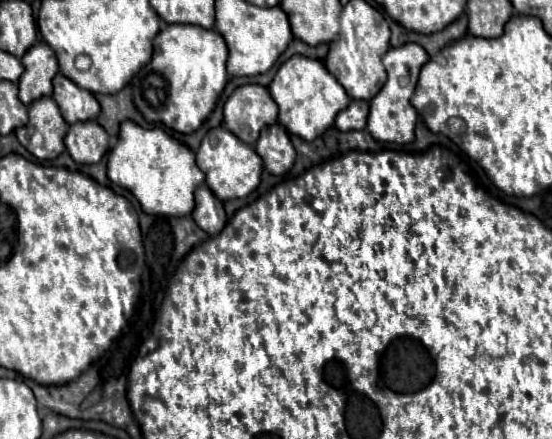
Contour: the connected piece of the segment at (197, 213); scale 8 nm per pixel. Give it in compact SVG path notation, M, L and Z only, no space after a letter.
M199 185L197 193L195 193L195 209L193 209L193 219L197 221L197 225L207 231L209 235L217 235L223 227L225 221L219 217L215 201L221 201L211 193L211 189L207 185Z

